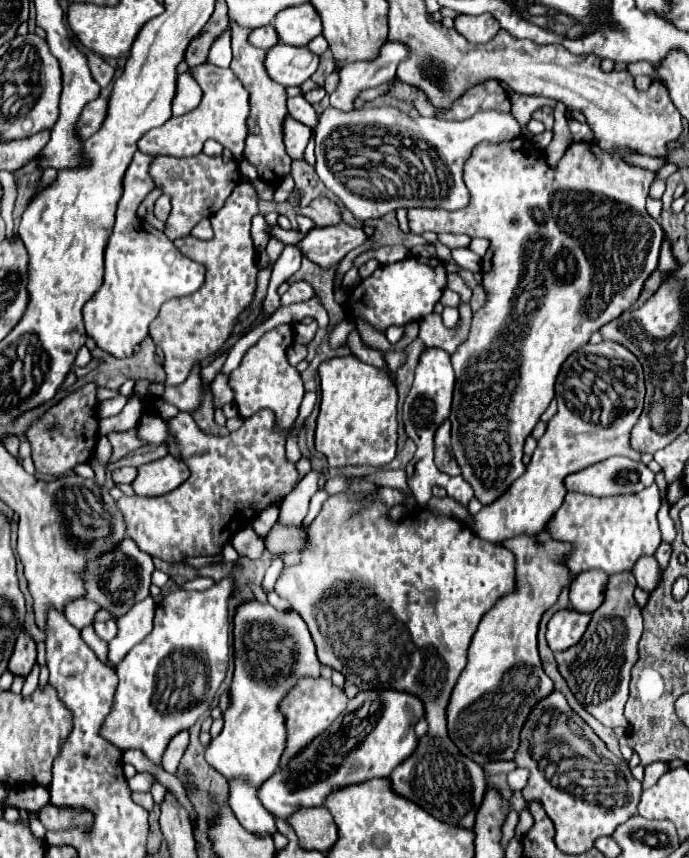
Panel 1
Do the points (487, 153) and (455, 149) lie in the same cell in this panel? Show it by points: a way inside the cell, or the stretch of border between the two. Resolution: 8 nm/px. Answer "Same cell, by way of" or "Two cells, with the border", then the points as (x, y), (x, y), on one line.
Two cells, with the border (469, 191), (463, 180), (463, 168), (469, 159), (470, 153), (477, 147), (477, 144), (484, 141), (498, 144), (505, 140), (515, 139), (520, 135)

